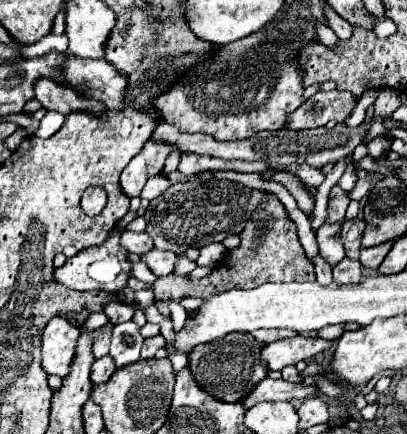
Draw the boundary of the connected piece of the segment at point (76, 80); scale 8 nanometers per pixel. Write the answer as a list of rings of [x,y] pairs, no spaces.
[[[67,55],[63,59],[61,77],[85,95],[103,101],[107,109],[123,107],[127,77],[117,73],[117,69],[105,59]]]

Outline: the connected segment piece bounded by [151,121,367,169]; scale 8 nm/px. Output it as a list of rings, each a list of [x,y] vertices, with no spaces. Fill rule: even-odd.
[[[159,121],[157,129],[155,129],[155,137],[157,141],[167,141],[167,143],[175,143],[179,149],[189,151],[189,153],[199,153],[199,155],[209,155],[209,157],[221,157],[225,161],[265,161],[267,165],[311,165],[315,169],[323,169],[327,163],[335,163],[339,159],[343,159],[345,155],[353,153],[353,149],[363,143],[367,131],[361,131],[359,127],[349,129],[343,123],[337,123],[333,129],[327,127],[317,127],[317,129],[305,129],[305,131],[291,131],[291,129],[279,129],[279,131],[263,131],[257,133],[253,137],[247,139],[239,139],[239,141],[215,141],[211,135],[203,135],[203,133],[179,133],[173,125],[169,125],[167,121]]]

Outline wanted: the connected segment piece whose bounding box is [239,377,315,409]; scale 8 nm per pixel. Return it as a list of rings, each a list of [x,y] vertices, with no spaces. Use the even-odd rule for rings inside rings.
[[[265,377],[263,381],[259,381],[253,391],[243,397],[239,401],[239,405],[243,405],[245,409],[249,409],[251,405],[259,403],[259,401],[289,401],[289,399],[307,399],[315,393],[315,385],[305,387],[299,383],[289,383],[283,379],[269,379]]]

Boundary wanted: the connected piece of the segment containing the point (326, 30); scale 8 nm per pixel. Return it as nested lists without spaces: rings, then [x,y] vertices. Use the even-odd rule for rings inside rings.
[[[317,23],[317,25],[315,25],[315,33],[317,33],[317,39],[319,39],[323,45],[327,45],[327,47],[333,47],[333,45],[337,43],[337,35],[335,35],[335,31],[333,31],[329,25]]]

